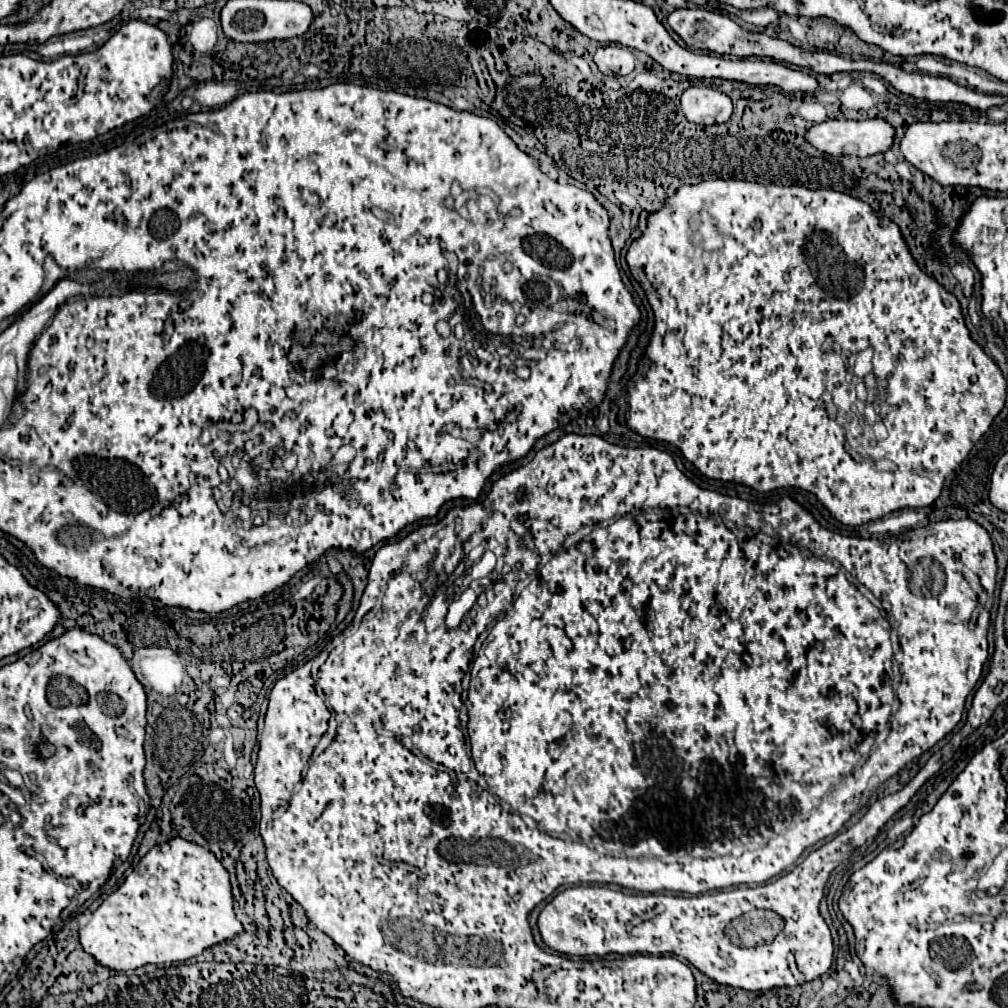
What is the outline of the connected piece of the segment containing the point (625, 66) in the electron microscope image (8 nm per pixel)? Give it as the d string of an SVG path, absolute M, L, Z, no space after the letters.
M619 44L601 46L595 52L593 60L603 74L613 74L613 76L627 76L635 68L635 56L629 52L629 48Z

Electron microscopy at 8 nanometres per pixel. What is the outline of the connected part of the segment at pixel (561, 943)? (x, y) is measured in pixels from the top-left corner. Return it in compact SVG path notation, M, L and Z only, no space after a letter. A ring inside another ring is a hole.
M941 752L934 753L929 761L919 770L919 774L907 782L899 792L889 794L881 800L877 800L865 816L853 824L849 830L837 834L833 840L825 842L821 848L813 850L799 866L795 866L791 872L779 876L773 882L767 882L763 886L755 888L733 888L729 892L709 892L709 894L699 894L699 896L667 896L667 894L625 894L621 890L611 890L607 886L575 886L559 892L541 912L545 914L545 922L541 924L539 920L539 932L545 940L547 946L551 946L557 952L569 954L569 956L605 956L609 952L617 954L665 954L673 952L685 960L689 960L695 968L699 968L703 974L713 978L719 984L729 984L737 986L743 990L769 990L777 986L797 986L811 982L819 976L823 976L831 964L833 964L833 938L827 922L823 920L819 912L819 902L825 896L825 884L829 880L829 874L843 862L847 860L853 850L863 846L867 840L875 838L879 831L887 824L887 820L899 812L911 798L913 794L927 782L932 776L937 774L942 766ZM755 908L773 908L779 916L785 918L785 928L773 940L773 944L765 944L759 948L737 948L729 942L725 936L725 926L737 918L741 912L751 912Z

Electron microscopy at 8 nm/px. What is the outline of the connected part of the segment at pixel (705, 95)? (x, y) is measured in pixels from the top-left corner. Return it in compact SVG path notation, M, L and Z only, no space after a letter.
M691 86L681 96L681 108L689 122L721 124L731 118L733 104L729 96L709 86Z

